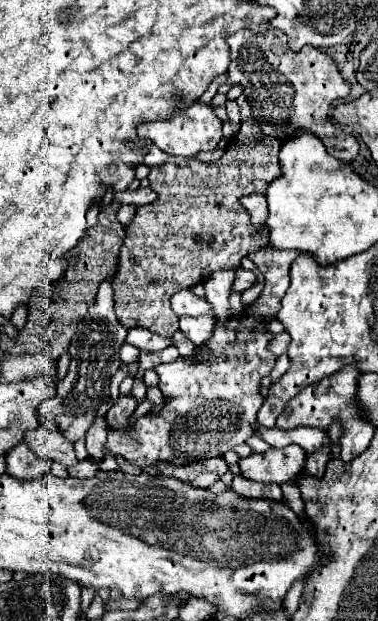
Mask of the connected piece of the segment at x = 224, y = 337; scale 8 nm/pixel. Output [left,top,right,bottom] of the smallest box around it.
[105,247,299,467]

